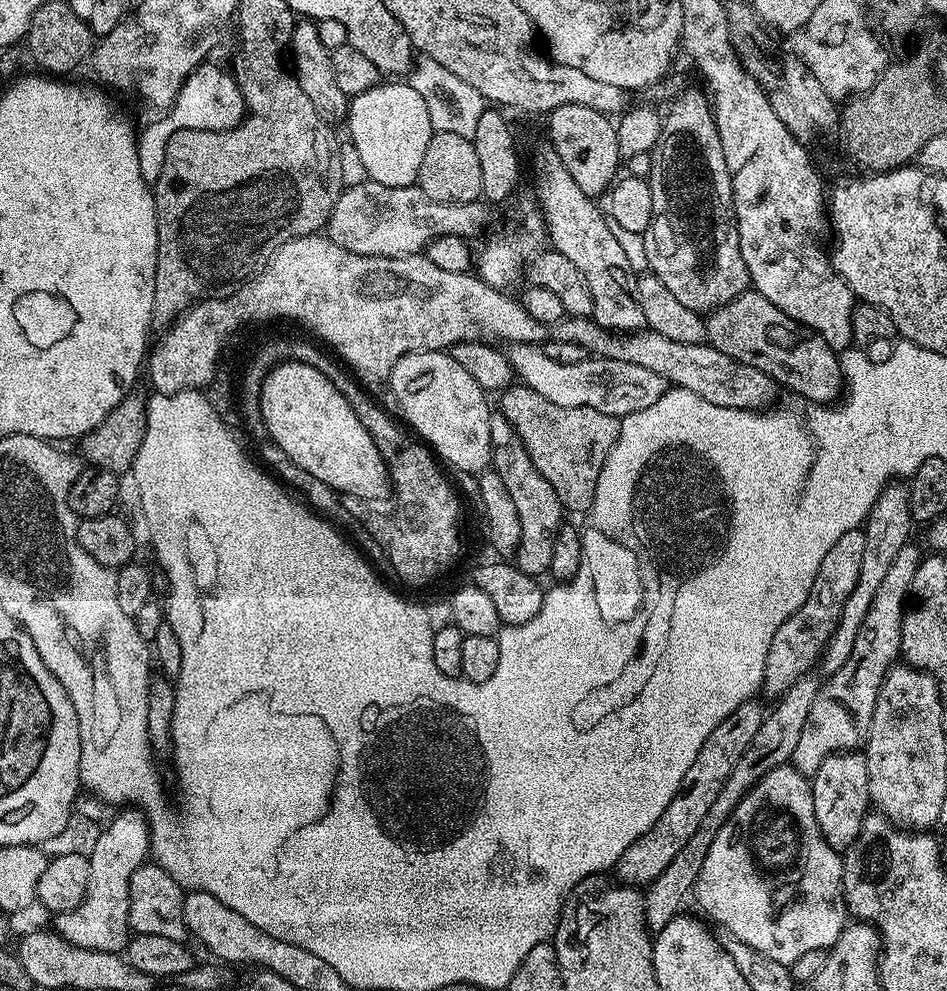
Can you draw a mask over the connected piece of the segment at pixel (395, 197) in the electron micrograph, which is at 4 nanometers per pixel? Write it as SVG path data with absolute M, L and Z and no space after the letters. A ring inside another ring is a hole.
M365 179L362 183L345 187L335 203L334 210L326 225L326 235L336 245L350 250L359 256L400 257L417 255L425 249L434 238L456 236L471 239L482 228L484 220L490 211L489 205L483 201L470 203L442 203L434 202L424 195L418 184L410 187L384 186L382 183Z

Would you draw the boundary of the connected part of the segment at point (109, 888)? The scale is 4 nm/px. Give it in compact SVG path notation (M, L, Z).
M128 806L107 825L101 827L98 842L89 854L90 882L84 900L74 910L61 912L55 917L55 931L66 942L86 950L123 953L130 939L130 878L150 856L148 821L143 812Z

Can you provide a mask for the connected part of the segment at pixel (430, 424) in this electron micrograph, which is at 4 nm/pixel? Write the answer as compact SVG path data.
M447 351L442 352L415 352L398 358L390 377L392 392L400 403L406 419L412 423L419 439L431 449L443 463L453 464L460 472L479 474L492 463L492 446L490 440L490 422L493 409L488 409L489 397L484 389L454 362L454 358Z

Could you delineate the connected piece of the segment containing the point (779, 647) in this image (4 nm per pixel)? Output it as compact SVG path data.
M860 528L842 534L842 538L826 550L826 558L822 558L822 566L818 566L818 574L814 578L814 586L810 586L806 602L802 602L800 609L778 626L778 634L774 634L774 642L770 642L762 685L763 691L768 691L772 698L783 696L786 689L817 667L826 642L830 642L830 634L834 634L838 614L842 614L842 606L846 606L846 598L850 598L850 594L854 594L854 586L858 586L858 570L862 570L862 553L865 550L866 538Z

